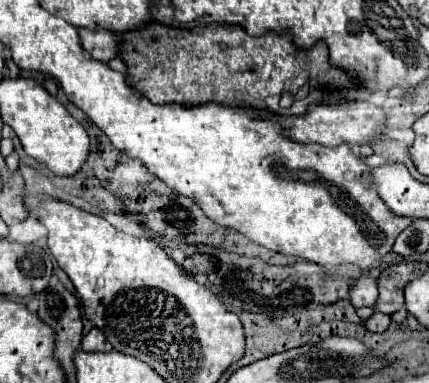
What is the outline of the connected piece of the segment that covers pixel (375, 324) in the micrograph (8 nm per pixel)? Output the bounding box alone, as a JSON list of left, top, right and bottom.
[365,312,389,332]

